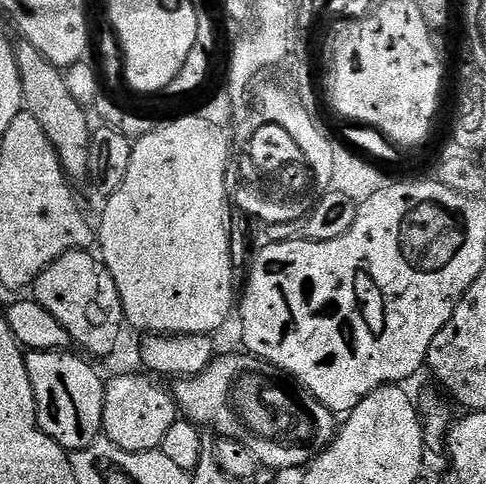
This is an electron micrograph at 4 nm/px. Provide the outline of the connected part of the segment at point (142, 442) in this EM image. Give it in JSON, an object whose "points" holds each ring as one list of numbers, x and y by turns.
{"points":[[118,374,106,382,102,434,107,441,128,452,159,449,168,428,172,428,172,424,180,418,173,393,167,387,165,390,161,381,142,374]]}

